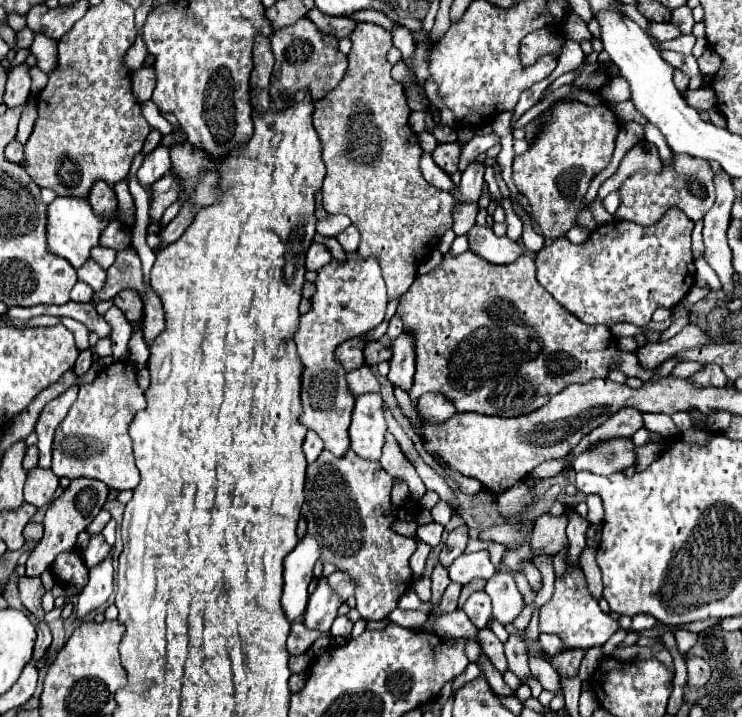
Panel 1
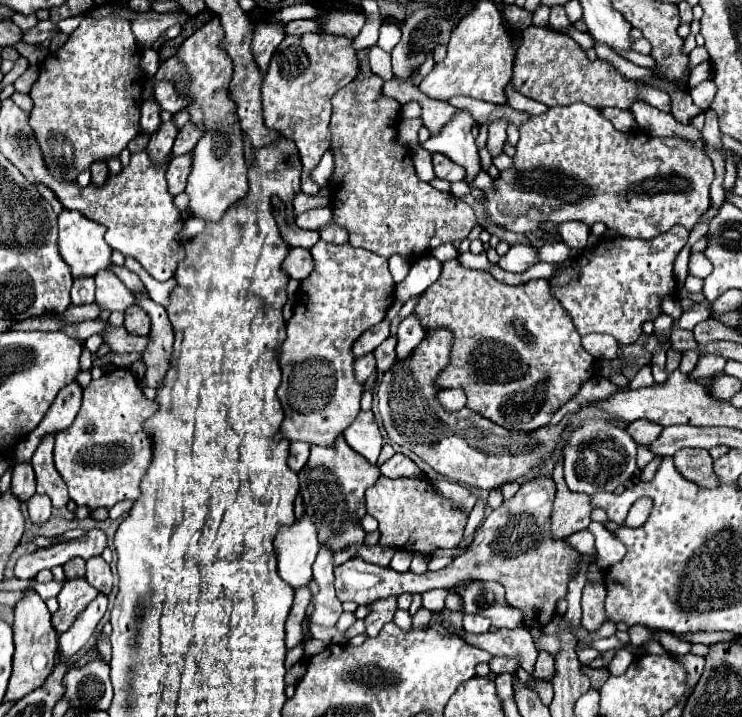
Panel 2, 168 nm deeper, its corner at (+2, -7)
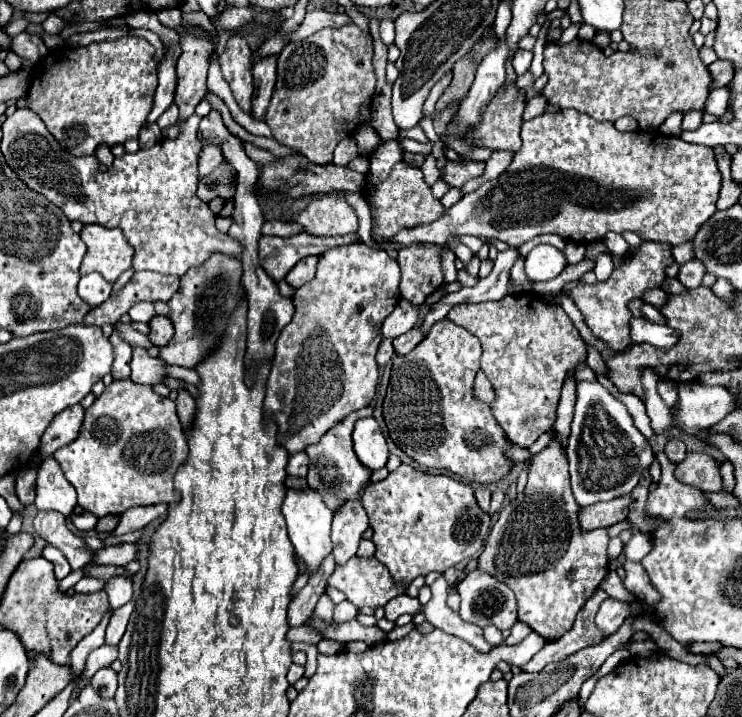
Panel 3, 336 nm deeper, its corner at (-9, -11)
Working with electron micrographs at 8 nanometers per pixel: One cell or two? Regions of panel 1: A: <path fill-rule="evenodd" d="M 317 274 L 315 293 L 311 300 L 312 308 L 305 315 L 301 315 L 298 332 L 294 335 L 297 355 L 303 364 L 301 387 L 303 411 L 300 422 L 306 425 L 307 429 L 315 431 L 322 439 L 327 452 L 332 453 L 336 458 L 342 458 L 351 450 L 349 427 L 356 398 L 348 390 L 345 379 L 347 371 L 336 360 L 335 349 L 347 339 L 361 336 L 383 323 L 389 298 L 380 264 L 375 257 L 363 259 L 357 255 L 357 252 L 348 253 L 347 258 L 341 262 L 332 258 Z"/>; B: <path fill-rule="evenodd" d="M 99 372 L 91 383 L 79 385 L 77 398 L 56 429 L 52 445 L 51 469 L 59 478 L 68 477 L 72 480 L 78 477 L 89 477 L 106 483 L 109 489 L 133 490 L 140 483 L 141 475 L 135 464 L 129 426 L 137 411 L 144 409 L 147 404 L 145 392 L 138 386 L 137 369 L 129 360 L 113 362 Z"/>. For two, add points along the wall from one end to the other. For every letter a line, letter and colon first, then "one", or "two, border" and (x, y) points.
A: one
B: one

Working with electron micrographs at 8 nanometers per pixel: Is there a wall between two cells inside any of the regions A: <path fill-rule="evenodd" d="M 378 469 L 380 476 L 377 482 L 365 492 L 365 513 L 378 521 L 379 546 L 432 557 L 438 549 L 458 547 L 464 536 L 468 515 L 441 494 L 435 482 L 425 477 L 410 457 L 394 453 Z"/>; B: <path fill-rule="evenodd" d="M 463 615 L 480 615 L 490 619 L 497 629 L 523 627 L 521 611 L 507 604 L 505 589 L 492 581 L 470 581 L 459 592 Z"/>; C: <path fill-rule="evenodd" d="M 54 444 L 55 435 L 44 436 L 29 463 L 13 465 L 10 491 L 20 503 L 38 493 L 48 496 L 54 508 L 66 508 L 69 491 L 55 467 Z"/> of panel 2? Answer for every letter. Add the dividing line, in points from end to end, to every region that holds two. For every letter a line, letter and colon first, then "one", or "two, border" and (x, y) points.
A: two, border (380, 475), (393, 478), (398, 476), (424, 476)
B: one
C: two, border (29, 462), (34, 476), (36, 492)

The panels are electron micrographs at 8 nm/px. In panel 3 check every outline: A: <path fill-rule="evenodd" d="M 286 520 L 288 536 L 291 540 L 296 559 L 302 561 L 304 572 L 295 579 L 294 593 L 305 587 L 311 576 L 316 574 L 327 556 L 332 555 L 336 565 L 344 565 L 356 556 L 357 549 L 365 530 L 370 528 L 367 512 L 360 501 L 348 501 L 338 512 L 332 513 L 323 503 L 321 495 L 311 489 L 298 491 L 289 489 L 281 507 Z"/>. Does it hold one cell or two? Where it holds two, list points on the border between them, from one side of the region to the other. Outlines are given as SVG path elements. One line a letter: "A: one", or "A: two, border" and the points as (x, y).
A: two, border (334, 513), (331, 518), (331, 531), (329, 534), (332, 543), (332, 554)

